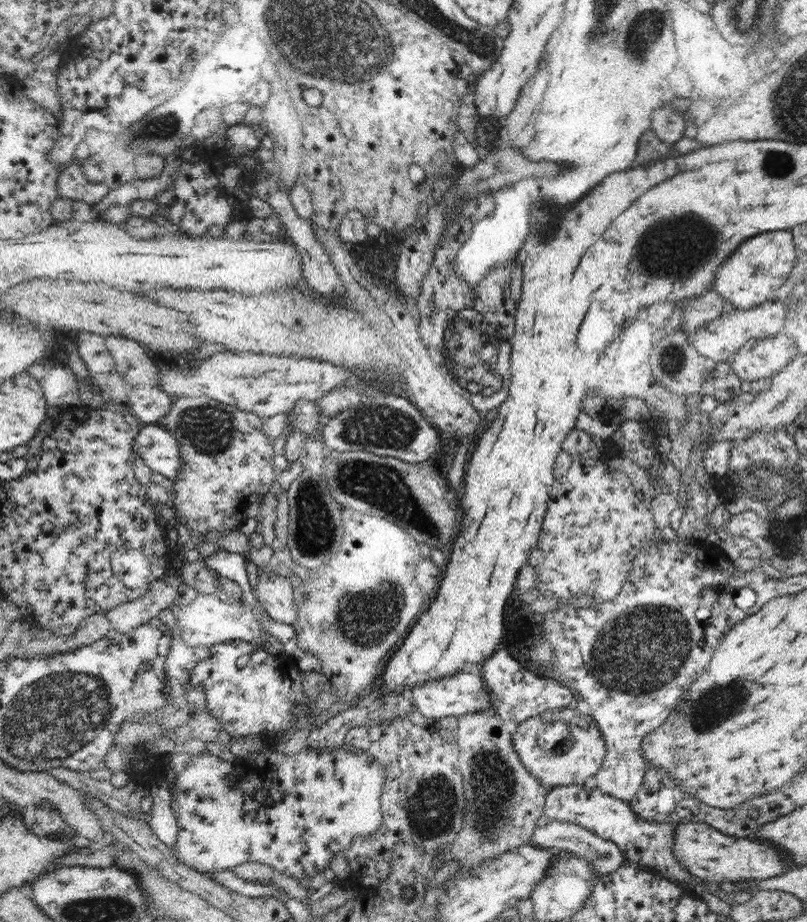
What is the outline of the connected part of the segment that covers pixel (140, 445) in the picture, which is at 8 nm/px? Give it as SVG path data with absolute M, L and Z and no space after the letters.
M145 424L136 435L133 448L147 467L154 472L156 480L160 480L163 485L170 485L169 481L176 480L183 467L181 446L167 428L161 427L159 424Z

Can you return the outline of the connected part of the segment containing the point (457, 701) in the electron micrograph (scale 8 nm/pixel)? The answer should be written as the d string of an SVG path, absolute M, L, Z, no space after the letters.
M462 670L454 672L450 676L440 676L436 680L426 680L422 684L414 684L408 693L415 715L421 722L443 722L448 719L454 720L468 712L491 710L490 697L484 689L484 679L480 677L480 674L465 673Z

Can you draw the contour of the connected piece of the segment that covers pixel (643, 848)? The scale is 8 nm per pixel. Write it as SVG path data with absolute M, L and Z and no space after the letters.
M592 782L585 785L568 785L549 788L543 807L543 821L558 821L576 824L618 845L627 860L641 866L652 866L664 879L690 888L699 888L694 878L676 861L672 855L672 834L676 825L645 821L633 816L626 801L604 794Z

